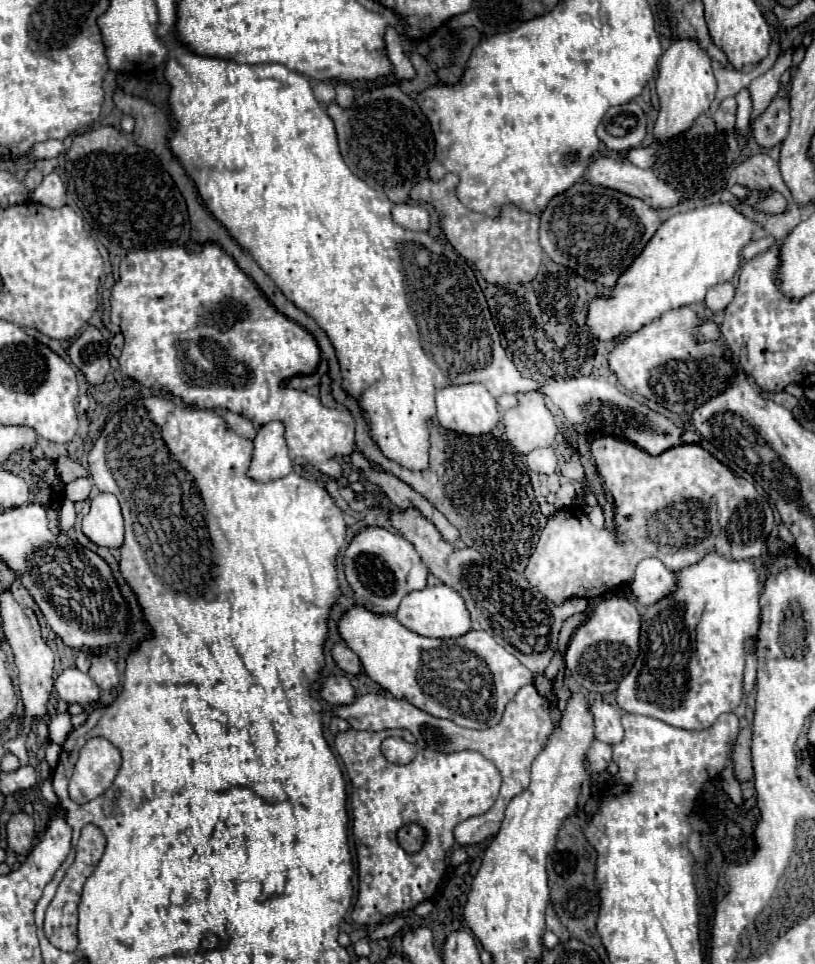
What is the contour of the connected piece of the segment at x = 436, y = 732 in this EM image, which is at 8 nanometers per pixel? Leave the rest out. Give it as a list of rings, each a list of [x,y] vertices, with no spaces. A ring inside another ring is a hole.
[[[525,685],[521,691],[517,691],[517,695],[507,703],[501,723],[497,723],[497,727],[483,729],[483,731],[465,729],[465,727],[455,725],[449,719],[433,717],[433,715],[417,709],[415,705],[411,705],[407,699],[395,699],[391,695],[371,695],[371,693],[361,695],[349,705],[333,707],[333,715],[345,719],[353,729],[361,729],[361,731],[383,731],[383,729],[391,729],[391,727],[409,729],[413,733],[413,737],[417,739],[417,749],[435,749],[441,753],[467,751],[467,749],[479,751],[481,755],[485,755],[485,759],[489,759],[499,769],[503,785],[501,785],[495,805],[485,815],[469,818],[458,824],[454,830],[456,842],[463,847],[480,844],[487,837],[497,835],[507,803],[515,795],[519,795],[521,791],[527,789],[531,763],[537,757],[537,753],[543,749],[543,745],[553,729],[553,721],[549,717],[549,703],[545,697],[541,697],[537,693],[537,689],[533,685]]]

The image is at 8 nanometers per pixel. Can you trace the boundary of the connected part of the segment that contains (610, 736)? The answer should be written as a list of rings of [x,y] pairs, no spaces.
[[[595,701],[591,705],[593,717],[595,717],[595,739],[615,745],[623,739],[623,727],[621,727],[621,711],[605,701]]]

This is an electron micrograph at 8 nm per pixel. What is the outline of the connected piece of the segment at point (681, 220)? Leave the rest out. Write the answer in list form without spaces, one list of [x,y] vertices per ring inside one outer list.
[[[713,203],[671,215],[645,245],[645,251],[629,265],[629,271],[621,273],[615,287],[589,303],[585,323],[591,335],[599,341],[615,341],[639,331],[671,309],[701,303],[707,289],[733,279],[739,271],[741,247],[751,241],[757,229],[761,227],[729,203]]]

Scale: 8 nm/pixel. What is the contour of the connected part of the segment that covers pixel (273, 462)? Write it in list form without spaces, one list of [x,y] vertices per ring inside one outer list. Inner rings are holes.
[[[271,421],[259,429],[253,439],[253,459],[249,463],[249,477],[253,481],[269,483],[293,471],[283,433],[285,427],[279,421]]]

